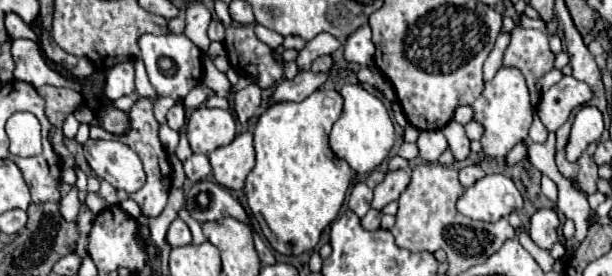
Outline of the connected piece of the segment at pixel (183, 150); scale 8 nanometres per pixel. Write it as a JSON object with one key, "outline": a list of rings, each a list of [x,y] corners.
{"outline":[[[185,127],[179,131],[179,135],[181,135],[181,141],[179,141],[179,147],[177,147],[175,155],[177,155],[181,161],[185,161],[187,157],[193,155],[193,151],[191,151],[191,147],[189,147],[189,143],[187,143],[187,129],[185,129]]]}

